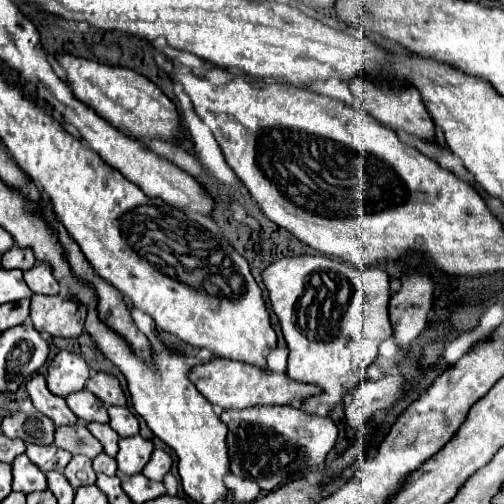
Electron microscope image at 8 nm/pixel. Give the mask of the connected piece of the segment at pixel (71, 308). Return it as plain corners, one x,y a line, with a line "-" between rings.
34,294
30,298
30,318
38,332
48,332
50,336
62,338
80,336
84,326
82,306
72,296
60,294
58,296

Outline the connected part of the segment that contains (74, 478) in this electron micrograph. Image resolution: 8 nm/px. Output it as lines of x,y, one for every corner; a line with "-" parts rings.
74,456
70,460
70,464
64,468
64,476
68,478
68,482
72,484
74,490
96,482
96,472
92,470
92,460
88,460
86,456

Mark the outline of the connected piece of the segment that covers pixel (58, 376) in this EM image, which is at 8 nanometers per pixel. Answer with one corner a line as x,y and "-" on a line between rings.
62,350
50,362
50,368
46,374
46,384
52,394
64,398
72,392
84,390
88,378
90,378
90,370
88,370
86,360
78,354

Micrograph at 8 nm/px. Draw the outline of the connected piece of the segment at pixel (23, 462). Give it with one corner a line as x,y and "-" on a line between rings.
22,454
20,458
16,458
12,462
12,476
14,476
14,480
12,480
14,492
32,494
32,492
46,490
44,472
40,468
36,468
36,464
32,464
26,454

